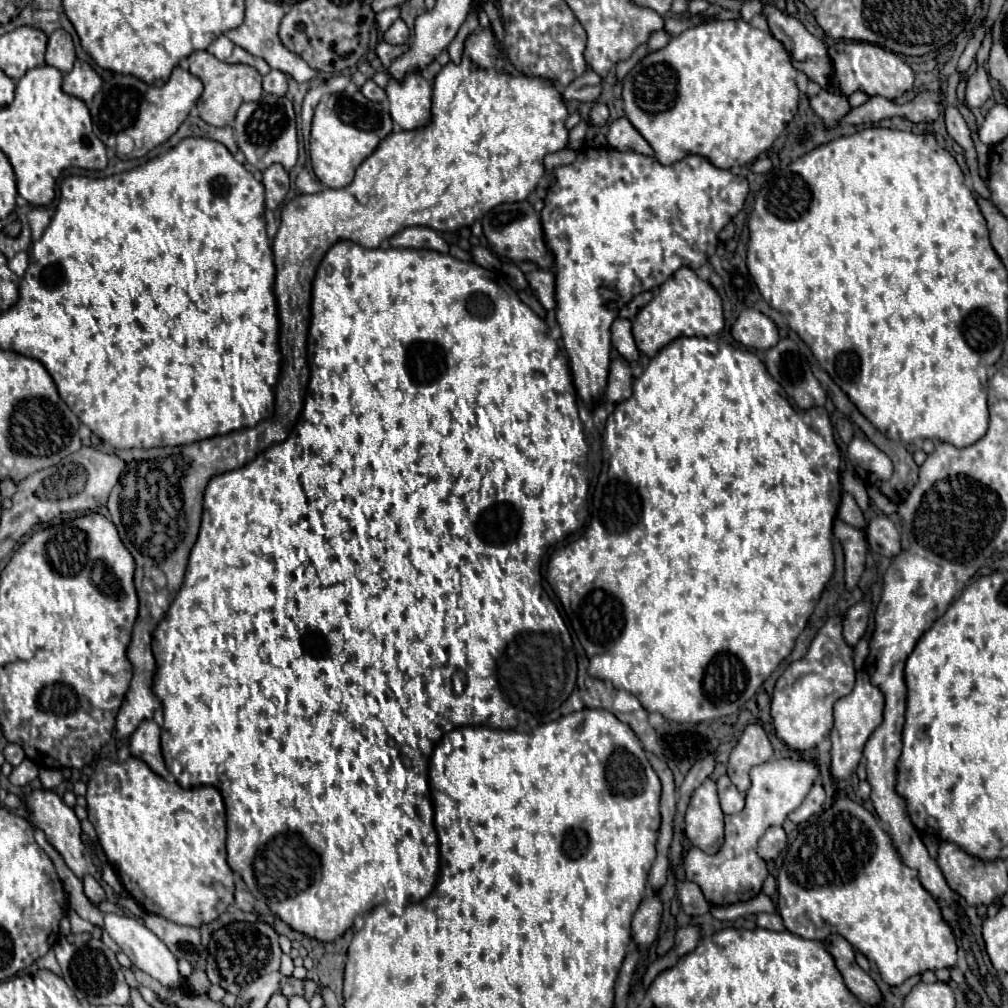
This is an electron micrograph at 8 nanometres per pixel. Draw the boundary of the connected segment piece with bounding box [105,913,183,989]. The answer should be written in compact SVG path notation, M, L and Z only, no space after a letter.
M105 913L105 931L115 939L115 943L123 949L123 953L131 959L131 963L137 969L141 969L143 973L151 975L153 979L157 979L161 985L165 985L169 989L175 989L183 983L183 977L177 969L177 959L173 957L173 953L165 947L163 941L159 941L159 937L153 931L149 931L143 923L139 923L139 919Z

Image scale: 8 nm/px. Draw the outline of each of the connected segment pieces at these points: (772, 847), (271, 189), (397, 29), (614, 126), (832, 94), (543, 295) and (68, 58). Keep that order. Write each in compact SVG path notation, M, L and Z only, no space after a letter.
M769 827L767 833L761 837L759 841L759 849L757 853L765 859L765 861L771 861L775 859L787 845L787 837L785 837L785 831L783 827Z
M273 163L263 171L263 187L265 187L265 205L267 209L277 209L289 193L289 173L283 165Z
M397 19L389 27L389 31L385 33L385 41L393 43L393 45L407 45L409 39L411 39L411 33L409 33L409 29L407 29L407 25L405 25L403 19Z
M621 117L609 125L607 143L617 151L635 151L641 155L653 155L651 145L633 129L627 117Z
M825 89L821 93L817 93L815 97L811 97L809 103L827 127L837 125L837 121L851 109L845 95L841 95L837 91L825 91Z
M535 269L527 273L527 281L541 305L545 309L555 309L555 275L543 269Z
M57 29L55 33L49 35L45 61L47 61L47 65L57 67L61 73L67 73L73 67L75 47L73 47L71 35L65 29Z

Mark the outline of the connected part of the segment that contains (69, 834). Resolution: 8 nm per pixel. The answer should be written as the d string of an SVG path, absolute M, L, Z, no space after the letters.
M33 791L31 799L29 799L29 809L31 809L31 819L33 825L43 829L47 835L47 841L61 853L61 857L65 859L67 867L79 877L87 877L87 875L95 875L97 869L93 865L93 859L85 847L85 843L81 841L81 823L75 815L75 811L71 807L67 807L63 803L63 799L59 795L55 795L53 791Z

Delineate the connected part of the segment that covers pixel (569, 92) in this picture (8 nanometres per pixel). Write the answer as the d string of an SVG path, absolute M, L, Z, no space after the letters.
M591 69L585 71L585 75L577 77L563 89L563 99L565 101L583 101L583 103L593 103L601 95L601 77L593 73Z

